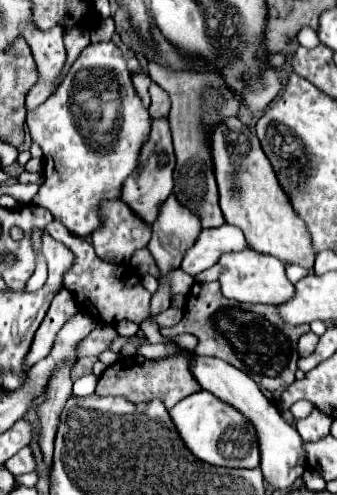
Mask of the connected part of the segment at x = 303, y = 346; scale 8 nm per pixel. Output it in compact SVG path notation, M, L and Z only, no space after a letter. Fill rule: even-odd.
M308 332L304 336L300 336L298 340L298 356L310 356L316 348L316 342L318 342L318 336L314 332Z

